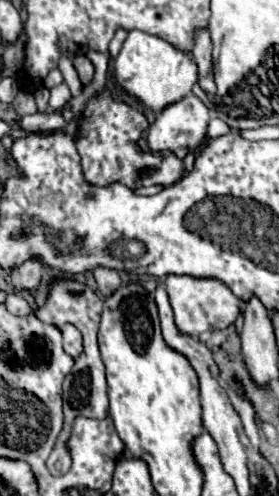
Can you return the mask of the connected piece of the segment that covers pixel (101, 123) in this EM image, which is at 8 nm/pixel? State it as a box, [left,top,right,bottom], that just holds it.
[78,91,182,189]

